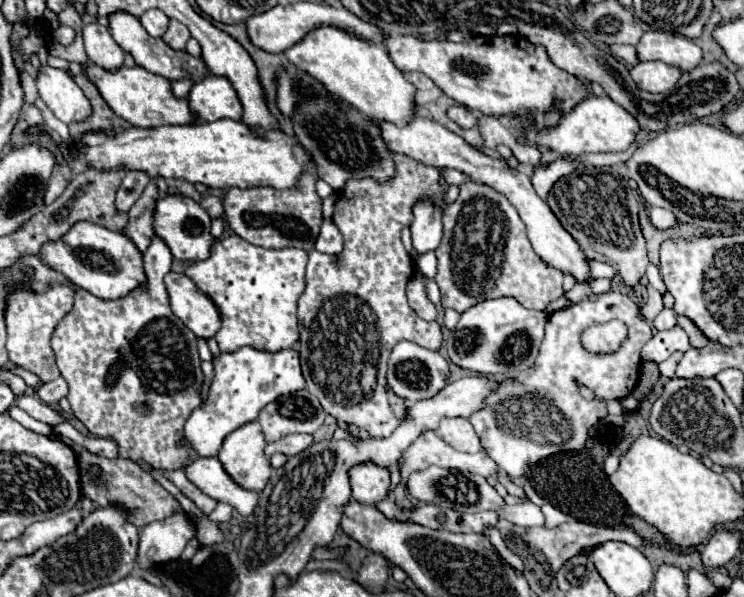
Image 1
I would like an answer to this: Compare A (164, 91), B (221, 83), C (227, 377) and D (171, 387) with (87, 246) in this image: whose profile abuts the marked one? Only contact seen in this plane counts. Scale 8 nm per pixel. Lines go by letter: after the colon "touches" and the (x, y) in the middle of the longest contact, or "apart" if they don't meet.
A: apart
B: apart
C: apart
D: touches (118, 297)

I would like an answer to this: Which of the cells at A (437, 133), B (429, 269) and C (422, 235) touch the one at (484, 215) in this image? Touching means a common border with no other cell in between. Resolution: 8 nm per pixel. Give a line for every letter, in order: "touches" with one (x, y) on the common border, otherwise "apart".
A: touches (521, 221)
B: touches (436, 264)
C: touches (442, 228)

